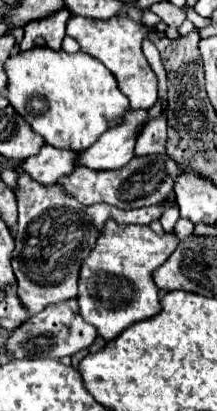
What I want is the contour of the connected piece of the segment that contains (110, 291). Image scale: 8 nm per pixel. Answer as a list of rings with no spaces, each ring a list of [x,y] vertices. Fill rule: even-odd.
[[[114,219],[104,223],[104,231],[100,233],[96,247],[80,265],[80,283],[76,295],[82,317],[96,327],[98,335],[102,335],[106,341],[112,341],[126,327],[160,311],[160,297],[152,279],[152,271],[172,255],[176,245],[178,237],[174,231],[156,235],[148,225],[122,227]]]

